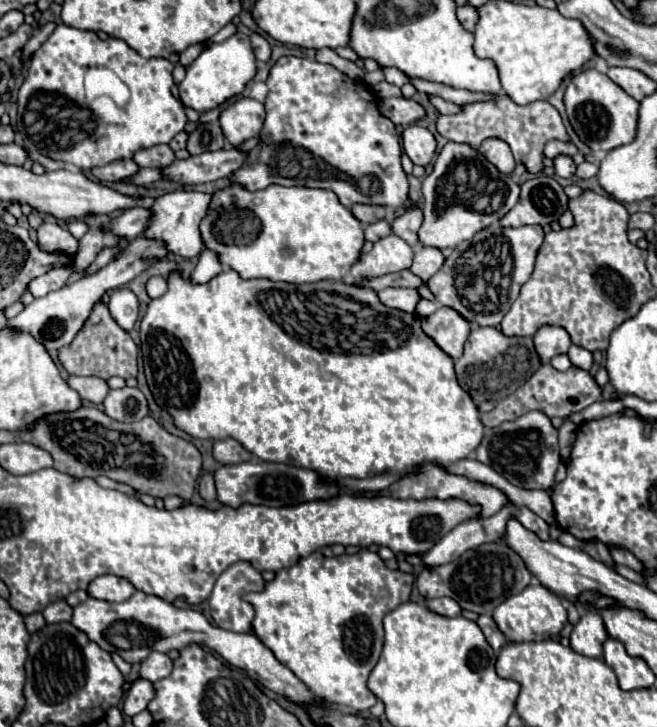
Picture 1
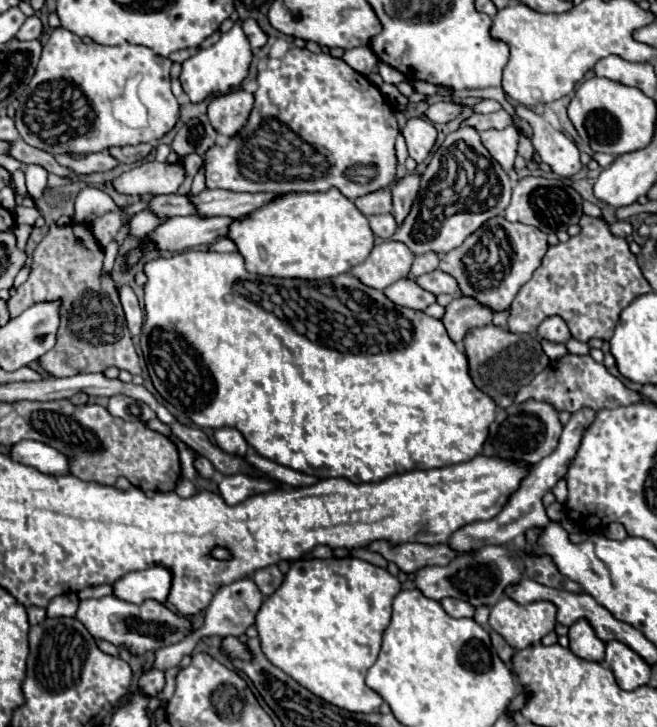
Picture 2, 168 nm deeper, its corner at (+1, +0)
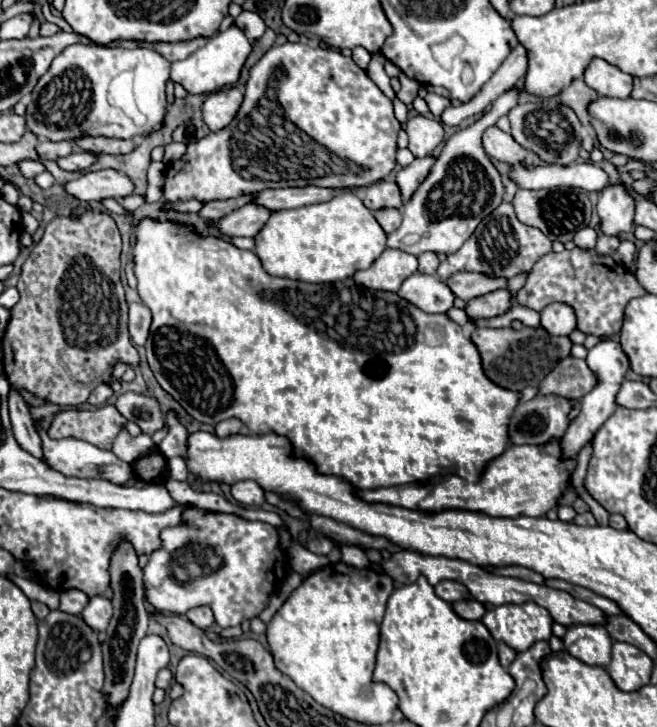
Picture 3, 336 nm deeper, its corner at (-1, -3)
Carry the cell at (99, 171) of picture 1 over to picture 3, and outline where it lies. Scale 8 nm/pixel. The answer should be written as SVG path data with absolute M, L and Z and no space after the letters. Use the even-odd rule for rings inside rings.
M80 151L80 153L70 153L68 157L62 157L62 159L58 159L56 163L64 169L64 171L84 171L84 169L88 169L92 163L96 161L96 157L92 155L92 153L88 153L88 151Z

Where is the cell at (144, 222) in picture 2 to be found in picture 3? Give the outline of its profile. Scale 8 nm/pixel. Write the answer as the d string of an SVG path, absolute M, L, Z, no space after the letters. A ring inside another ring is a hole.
M192 199L192 201L182 201L182 203L176 203L176 205L166 203L166 207L176 209L176 211L200 211L202 205L204 205L204 203L202 203L202 201L196 201L196 199Z

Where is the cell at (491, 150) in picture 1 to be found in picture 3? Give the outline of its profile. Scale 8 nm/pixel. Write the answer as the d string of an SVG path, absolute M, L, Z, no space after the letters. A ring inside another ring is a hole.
M494 125L484 131L484 135L482 135L482 147L484 147L484 151L490 157L494 157L494 159L498 159L502 163L510 163L510 165L512 163L518 163L518 161L524 161L526 155L528 155L528 151L522 149L512 139L512 135L500 131Z

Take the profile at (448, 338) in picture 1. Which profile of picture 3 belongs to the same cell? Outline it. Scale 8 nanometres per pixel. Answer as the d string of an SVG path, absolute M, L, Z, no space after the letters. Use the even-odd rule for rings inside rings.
M498 289L498 291L492 291L492 293L480 295L476 299L470 299L468 307L466 307L466 313L472 319L496 317L496 315L506 313L514 303L516 303L516 299L508 289Z

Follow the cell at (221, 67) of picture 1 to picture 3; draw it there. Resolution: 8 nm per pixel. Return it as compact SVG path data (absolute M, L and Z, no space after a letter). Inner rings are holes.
M230 25L226 31L216 33L204 47L196 49L192 55L188 55L188 59L174 61L172 69L170 69L170 79L180 83L192 95L218 91L226 85L234 85L238 81L240 69L250 51L252 51L250 39L236 25Z

